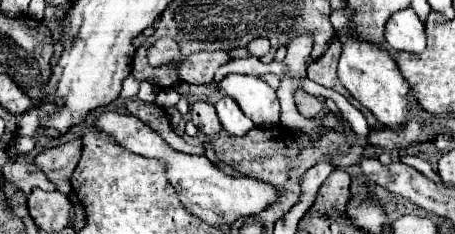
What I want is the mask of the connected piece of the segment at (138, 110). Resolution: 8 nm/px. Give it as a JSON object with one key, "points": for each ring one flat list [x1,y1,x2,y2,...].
{"points":[[130,101,128,105,130,115,138,117,142,123,150,125,150,129,154,129,172,149,188,153,188,155,204,155,204,147,194,147,194,145,186,145,170,127,168,115,164,109,160,109,154,103,142,103,142,101]]}

